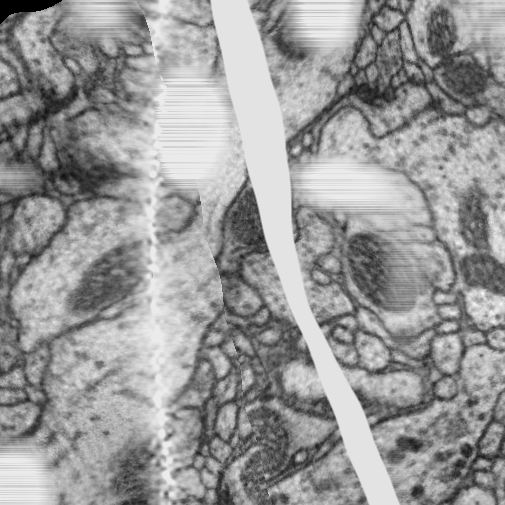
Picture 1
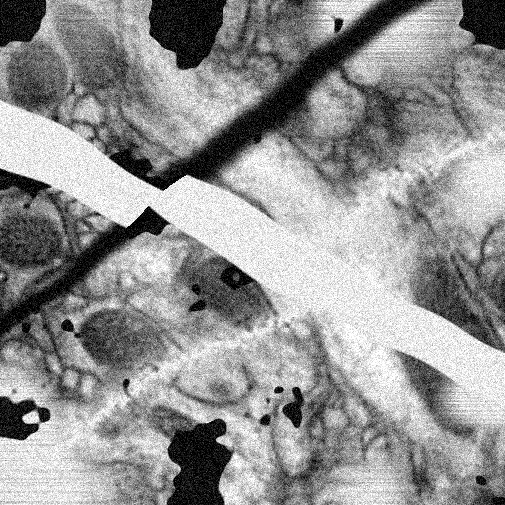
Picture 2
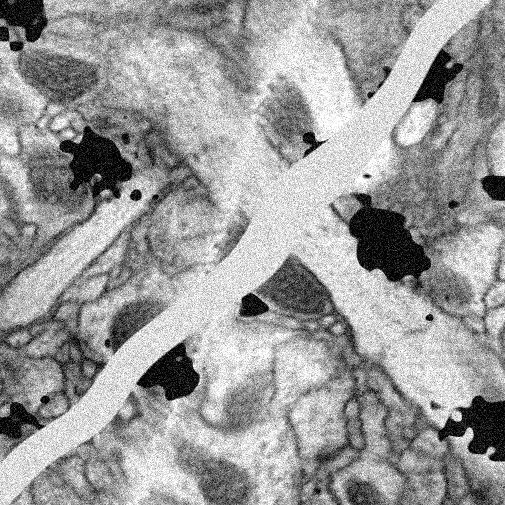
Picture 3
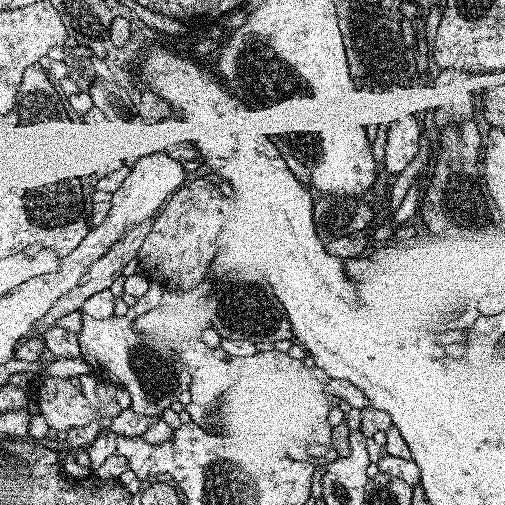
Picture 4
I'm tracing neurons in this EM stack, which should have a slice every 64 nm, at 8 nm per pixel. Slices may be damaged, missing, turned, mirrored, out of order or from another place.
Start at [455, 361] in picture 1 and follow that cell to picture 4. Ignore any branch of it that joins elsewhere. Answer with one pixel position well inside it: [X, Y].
[60, 342]

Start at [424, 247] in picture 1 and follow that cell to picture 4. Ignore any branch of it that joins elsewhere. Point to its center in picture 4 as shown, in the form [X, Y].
[130, 424]

